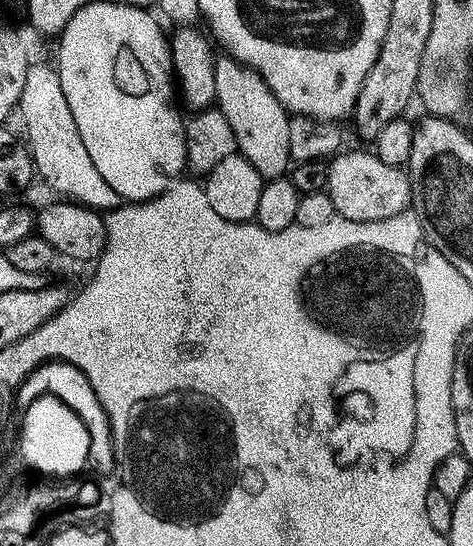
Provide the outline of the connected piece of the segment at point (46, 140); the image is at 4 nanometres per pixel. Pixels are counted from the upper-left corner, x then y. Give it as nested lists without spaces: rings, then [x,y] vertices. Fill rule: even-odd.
[[[29,64],[18,111],[22,113],[26,125],[24,133],[34,159],[35,172],[51,190],[53,188],[62,194],[59,196],[94,210],[117,210],[121,206],[119,194],[97,172],[96,165],[93,165],[92,157],[80,138],[80,131],[72,118],[72,111],[68,109],[68,101],[60,88],[55,68]]]

